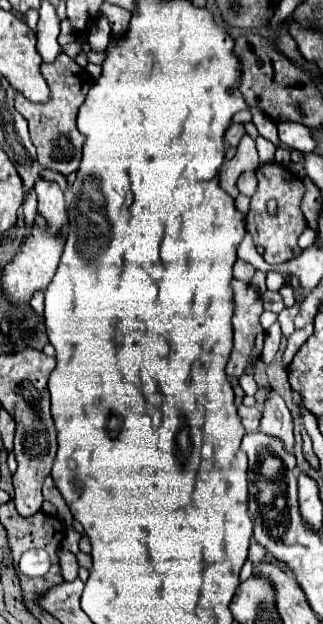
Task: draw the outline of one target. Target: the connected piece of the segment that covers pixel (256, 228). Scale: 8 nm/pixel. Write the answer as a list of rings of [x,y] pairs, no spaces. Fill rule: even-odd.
[[[278,163],[258,167],[258,189],[252,195],[252,203],[250,203],[250,211],[248,211],[248,227],[246,229],[252,235],[254,243],[264,247],[264,259],[268,263],[286,263],[286,261],[294,259],[296,255],[300,255],[298,235],[306,227],[306,219],[300,211],[302,195],[304,195],[302,181],[294,173],[290,173],[286,167],[282,167]],[[268,199],[278,201],[278,213],[274,217],[270,217],[268,211],[266,211],[266,201]]]

